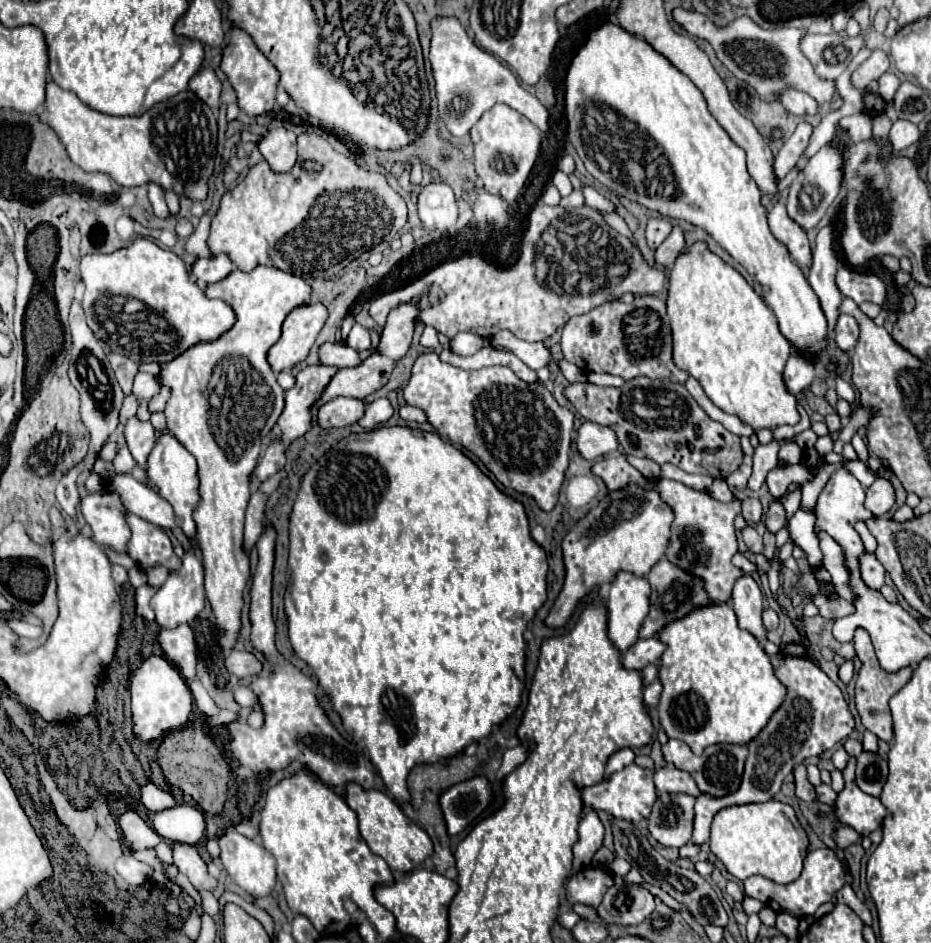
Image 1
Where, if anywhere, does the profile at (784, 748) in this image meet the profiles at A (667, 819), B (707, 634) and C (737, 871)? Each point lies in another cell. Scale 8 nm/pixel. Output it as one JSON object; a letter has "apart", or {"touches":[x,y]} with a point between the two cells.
{"A":{"touches":[693,819]},"B":{"touches":[778,707]},"C":{"touches":[733,806]}}

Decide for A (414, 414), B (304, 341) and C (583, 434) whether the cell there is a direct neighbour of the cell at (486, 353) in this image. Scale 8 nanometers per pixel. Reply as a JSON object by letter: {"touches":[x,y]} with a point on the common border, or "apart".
{"A":"apart","B":"apart","C":"apart"}

